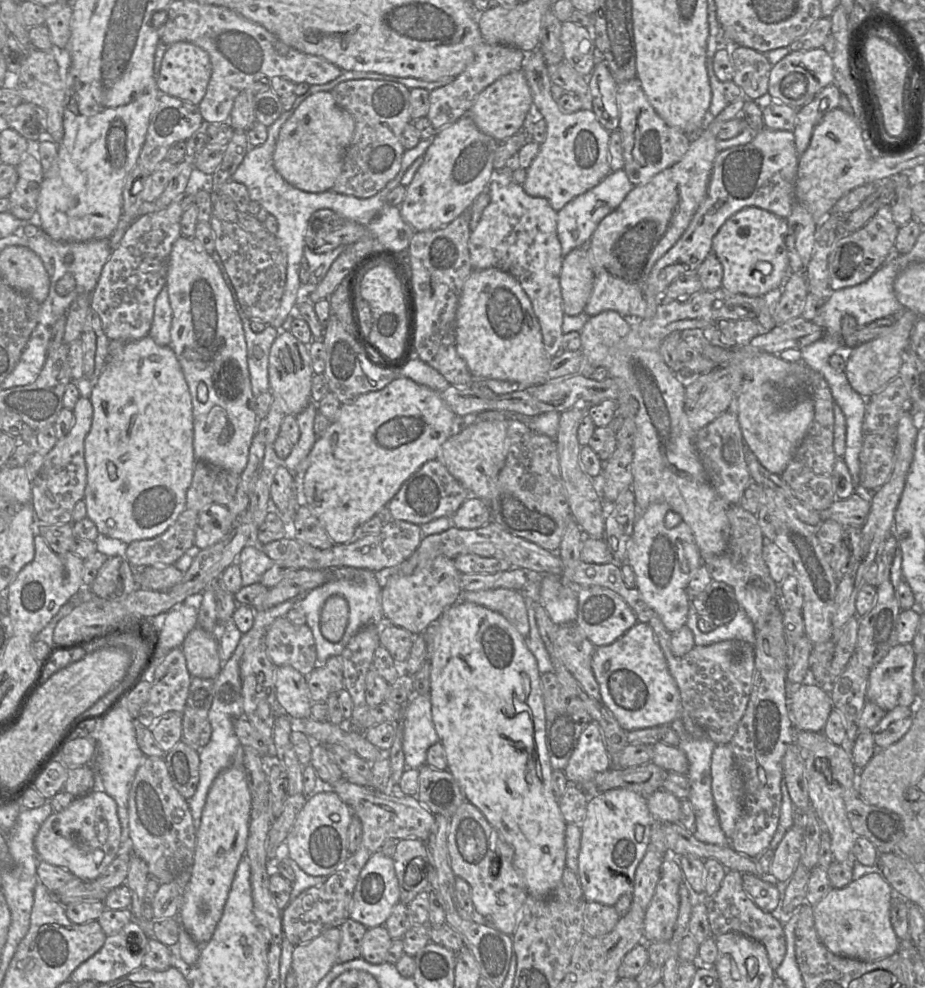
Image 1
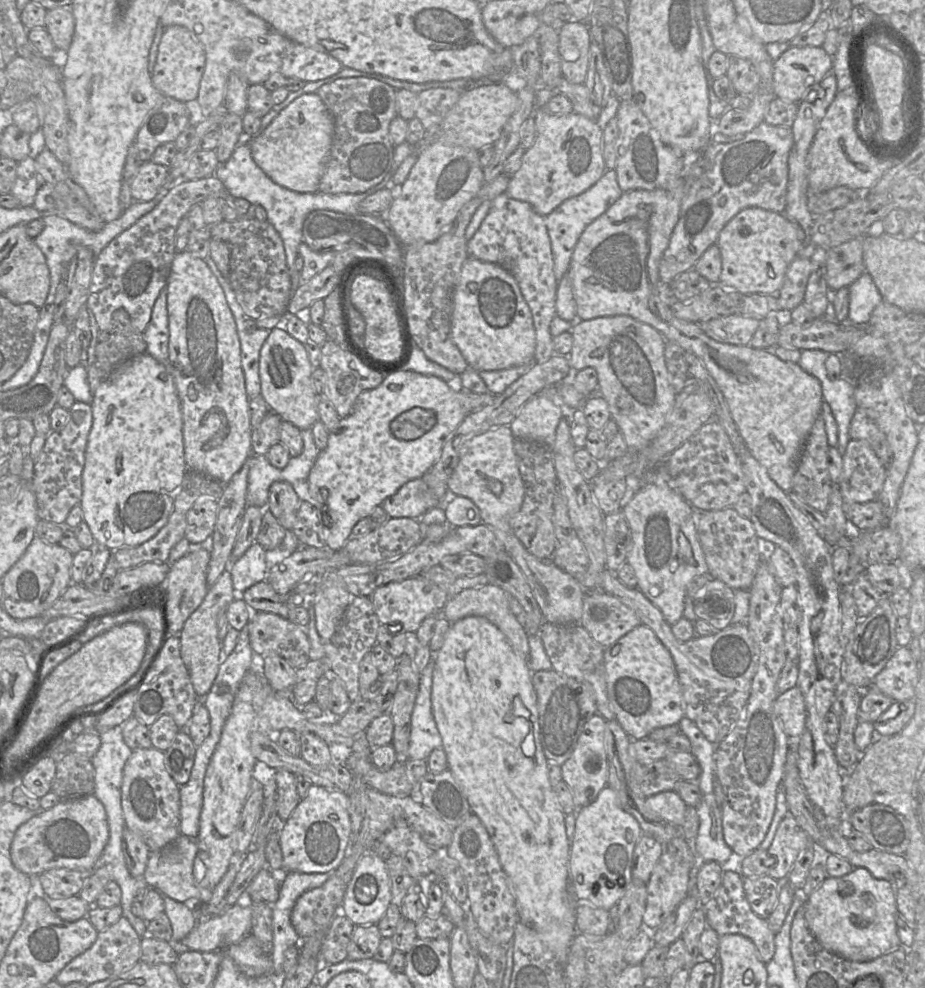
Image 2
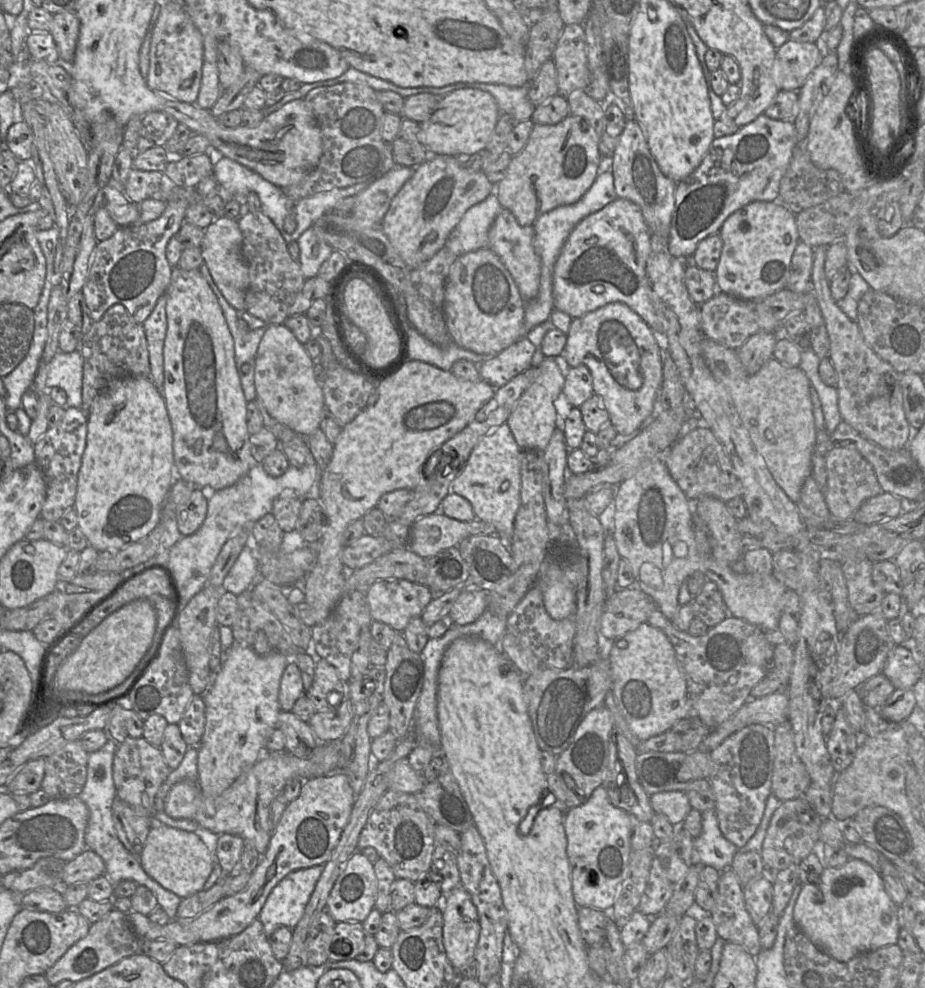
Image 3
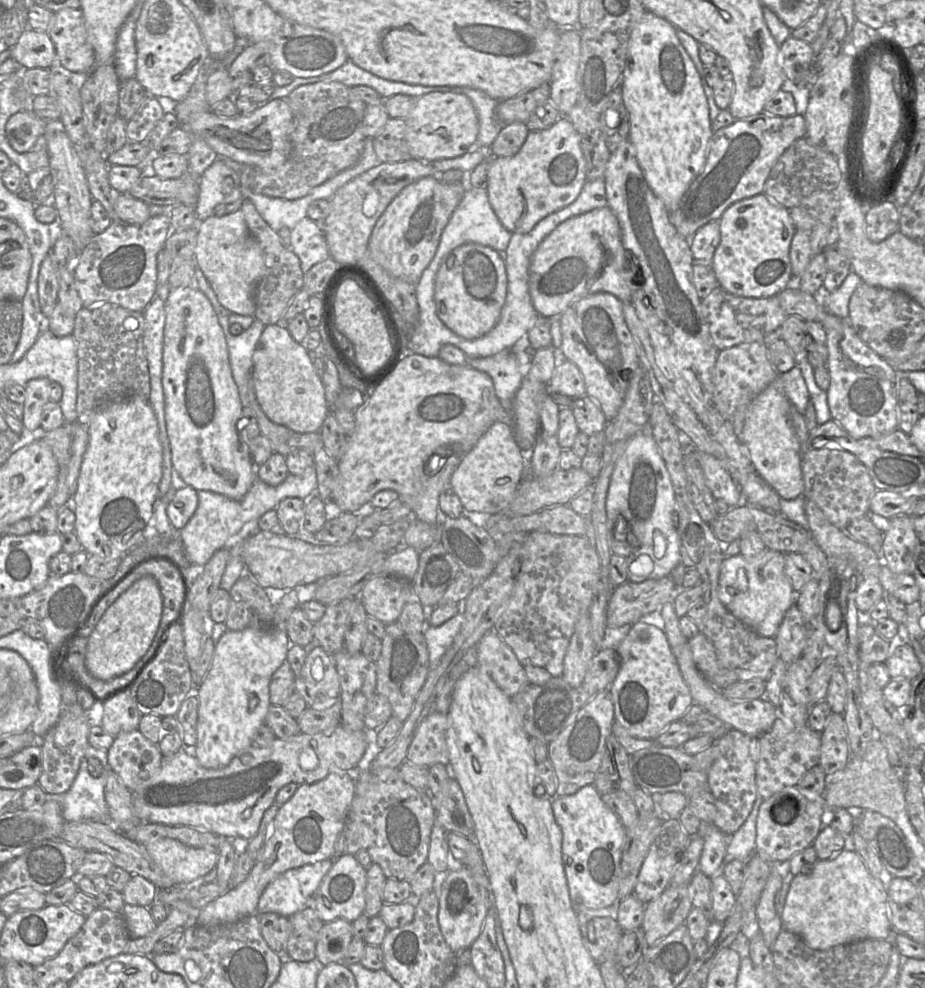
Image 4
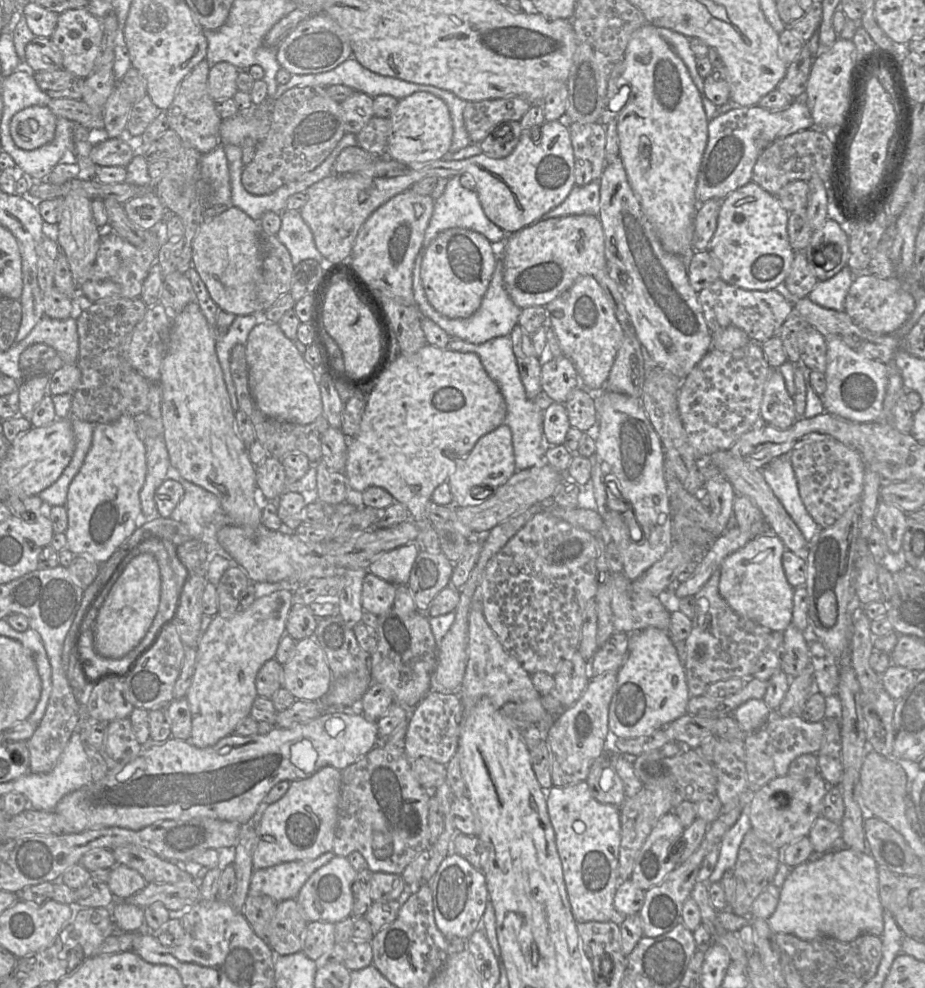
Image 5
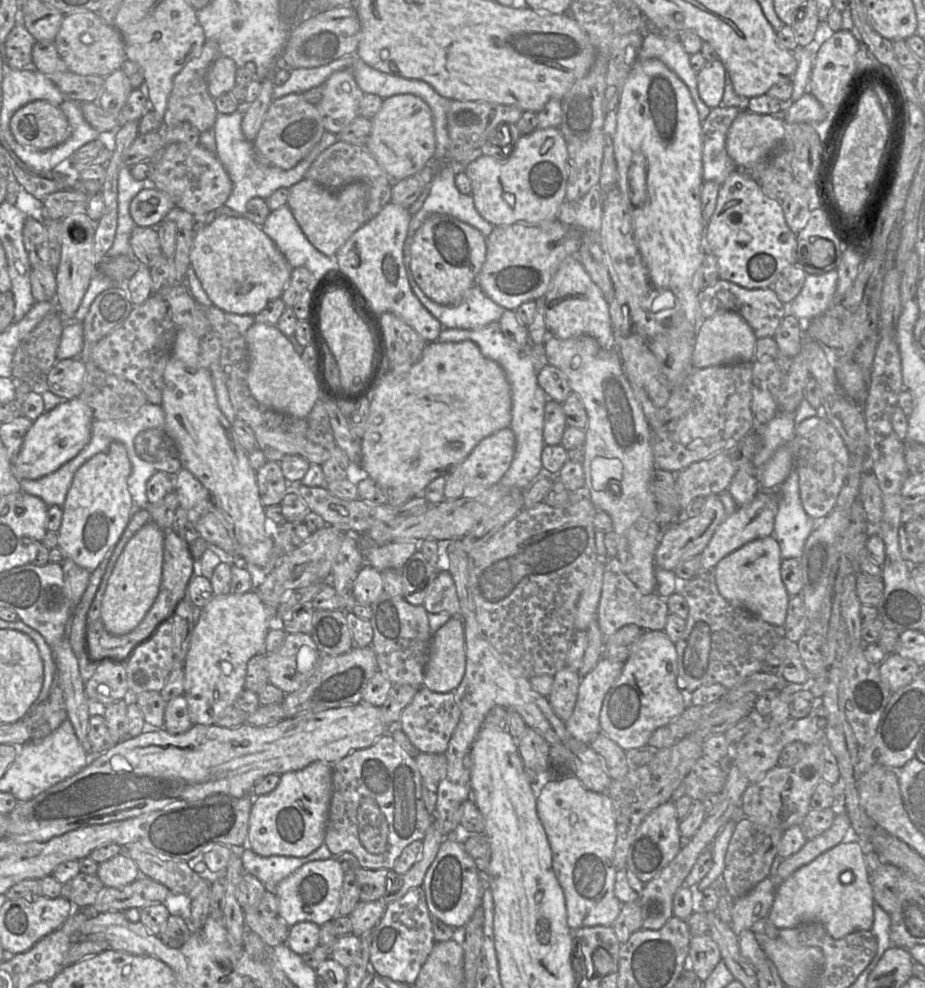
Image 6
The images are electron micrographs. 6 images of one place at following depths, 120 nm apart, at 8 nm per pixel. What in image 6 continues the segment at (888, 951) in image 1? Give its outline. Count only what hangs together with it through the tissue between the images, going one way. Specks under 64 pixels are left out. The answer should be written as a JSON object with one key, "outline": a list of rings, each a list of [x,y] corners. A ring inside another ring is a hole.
{"outline":[[[848,835],[840,844],[798,868],[777,886],[775,899],[768,914],[769,921],[777,929],[818,922],[834,939],[841,939],[855,931],[871,930],[875,900],[864,858],[866,852],[867,849],[853,835]],[[845,871],[853,875],[849,884],[841,881],[841,874]]]}

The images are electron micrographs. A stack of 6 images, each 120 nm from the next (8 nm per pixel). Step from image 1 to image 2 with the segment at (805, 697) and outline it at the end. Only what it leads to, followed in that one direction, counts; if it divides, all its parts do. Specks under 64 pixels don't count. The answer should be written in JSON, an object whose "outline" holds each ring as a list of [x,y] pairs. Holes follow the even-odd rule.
{"outline":[[[792,687],[779,694],[774,711],[788,737],[801,736],[805,729],[807,713],[803,695],[798,687]]]}

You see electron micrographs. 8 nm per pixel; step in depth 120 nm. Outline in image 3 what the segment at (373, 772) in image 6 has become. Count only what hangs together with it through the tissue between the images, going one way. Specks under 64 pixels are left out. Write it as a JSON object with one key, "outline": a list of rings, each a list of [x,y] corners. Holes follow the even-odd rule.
{"outline":[[[388,789],[371,811],[360,833],[357,850],[374,848],[379,857],[388,863],[396,878],[414,882],[431,869],[435,824],[419,804],[416,794]]]}

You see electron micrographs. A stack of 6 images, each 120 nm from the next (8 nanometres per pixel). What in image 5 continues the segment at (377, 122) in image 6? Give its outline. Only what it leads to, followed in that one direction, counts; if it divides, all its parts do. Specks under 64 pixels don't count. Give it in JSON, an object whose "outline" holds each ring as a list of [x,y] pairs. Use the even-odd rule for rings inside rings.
{"outline":[[[415,92],[398,101],[391,115],[392,130],[388,138],[387,158],[403,164],[423,164],[442,159],[452,142],[453,124],[446,103],[429,92]]]}

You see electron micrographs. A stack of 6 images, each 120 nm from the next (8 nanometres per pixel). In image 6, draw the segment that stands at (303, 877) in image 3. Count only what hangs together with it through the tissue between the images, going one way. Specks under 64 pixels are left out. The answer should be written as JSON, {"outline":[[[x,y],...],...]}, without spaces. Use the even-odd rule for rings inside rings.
{"outline":[[[325,842],[318,849],[306,857],[291,856],[259,856],[251,849],[241,850],[242,866],[245,873],[249,873],[263,884],[266,891],[275,894],[277,885],[304,864],[315,860],[335,859]]]}

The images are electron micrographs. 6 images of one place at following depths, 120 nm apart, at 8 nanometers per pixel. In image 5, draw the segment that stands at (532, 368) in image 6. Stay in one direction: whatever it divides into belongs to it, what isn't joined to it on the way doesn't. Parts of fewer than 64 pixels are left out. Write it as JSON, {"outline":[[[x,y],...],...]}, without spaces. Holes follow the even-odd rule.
{"outline":[[[509,335],[495,337],[482,344],[472,344],[459,338],[450,338],[447,349],[478,355],[488,376],[499,387],[507,408],[505,424],[512,432],[516,471],[523,471],[544,463],[544,454],[549,446],[545,442],[543,433],[543,404],[540,399],[531,400],[526,395]]]}

